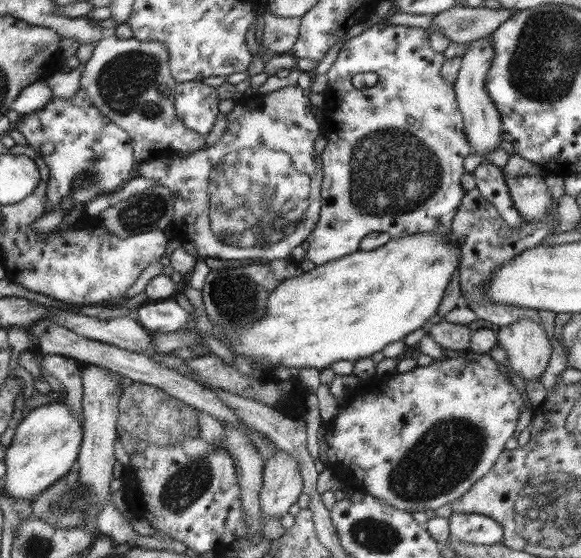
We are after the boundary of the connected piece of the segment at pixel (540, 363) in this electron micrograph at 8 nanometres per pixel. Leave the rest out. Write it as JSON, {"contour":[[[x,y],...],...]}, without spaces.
{"contour":[[[519,320],[503,326],[497,336],[497,346],[507,352],[511,370],[525,380],[537,382],[547,368],[551,344],[541,324],[533,320]]]}

